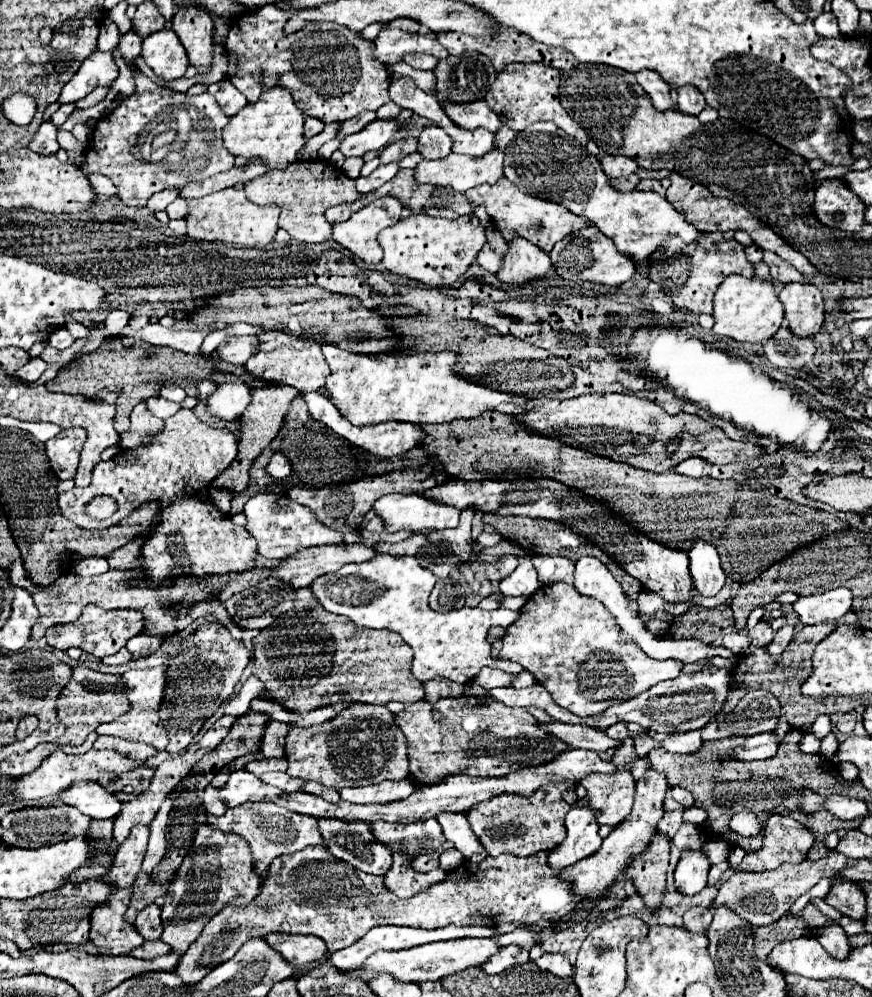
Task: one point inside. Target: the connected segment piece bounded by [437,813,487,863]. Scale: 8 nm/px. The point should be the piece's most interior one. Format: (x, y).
(456, 830)

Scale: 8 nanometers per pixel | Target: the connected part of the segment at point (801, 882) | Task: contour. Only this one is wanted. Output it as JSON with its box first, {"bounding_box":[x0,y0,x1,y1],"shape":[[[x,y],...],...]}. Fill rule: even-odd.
{"bounding_box":[713,851,843,927],"shape":[[[829,851],[821,861],[809,861],[809,859],[805,859],[803,863],[781,865],[779,869],[765,871],[765,873],[745,873],[745,871],[739,871],[739,873],[731,875],[721,885],[721,889],[719,889],[719,893],[717,893],[715,901],[713,901],[713,907],[729,905],[737,915],[741,915],[747,923],[751,923],[755,927],[771,925],[771,923],[775,923],[777,919],[781,919],[789,911],[789,907],[793,905],[795,899],[799,899],[809,889],[813,889],[817,885],[817,881],[819,881],[821,875],[835,877],[835,875],[839,875],[839,869],[843,869],[843,857],[841,855],[833,855]],[[835,857],[837,857],[837,865],[835,865],[833,873],[829,873],[825,861],[829,861],[829,859],[835,861]]]}

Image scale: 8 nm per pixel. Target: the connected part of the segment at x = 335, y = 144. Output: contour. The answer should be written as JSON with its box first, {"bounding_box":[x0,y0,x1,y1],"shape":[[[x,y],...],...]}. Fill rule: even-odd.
{"bounding_box":[318,138,342,161],"shape":[[[335,138],[323,144],[318,150],[319,159],[323,158],[323,161],[329,161],[331,154],[338,149],[341,142],[342,140]]]}

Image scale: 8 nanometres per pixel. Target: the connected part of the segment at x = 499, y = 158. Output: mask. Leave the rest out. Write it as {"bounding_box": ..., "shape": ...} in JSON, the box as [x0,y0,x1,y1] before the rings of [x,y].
{"bounding_box":[415,149,503,193],"shape":[[[493,149],[485,157],[469,157],[451,153],[449,157],[427,161],[423,159],[415,167],[415,179],[419,183],[433,183],[441,187],[453,187],[459,193],[489,183],[495,185],[503,177],[503,153]]]}

